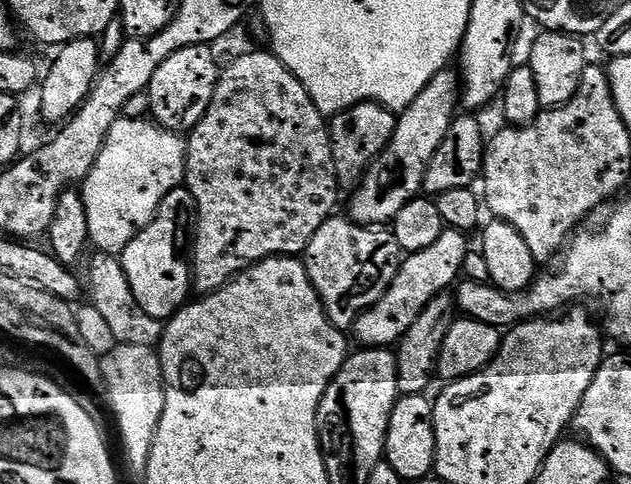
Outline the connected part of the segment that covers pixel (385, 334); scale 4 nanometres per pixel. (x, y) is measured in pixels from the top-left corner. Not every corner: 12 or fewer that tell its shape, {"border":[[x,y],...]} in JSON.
{"border":[[446,228],[398,265],[358,315],[357,343],[390,348],[463,275],[467,233]]}

